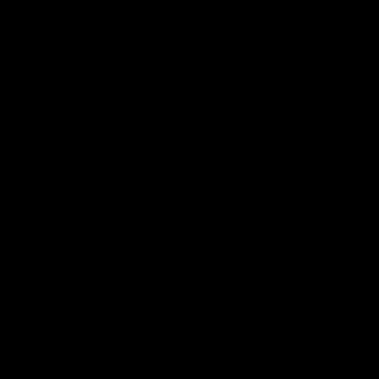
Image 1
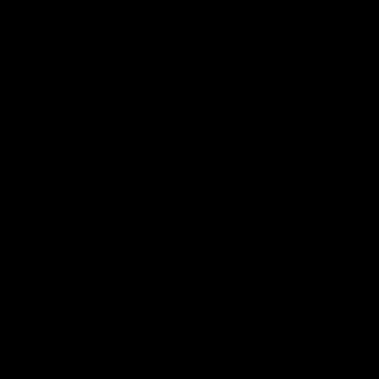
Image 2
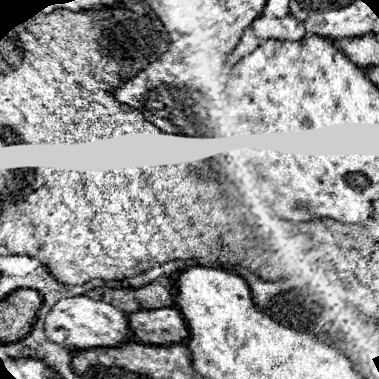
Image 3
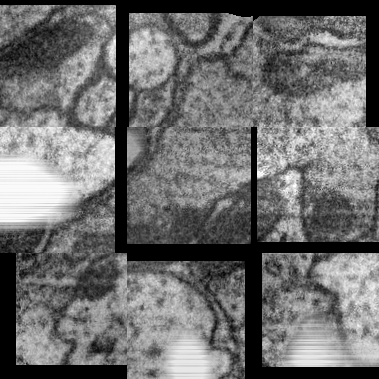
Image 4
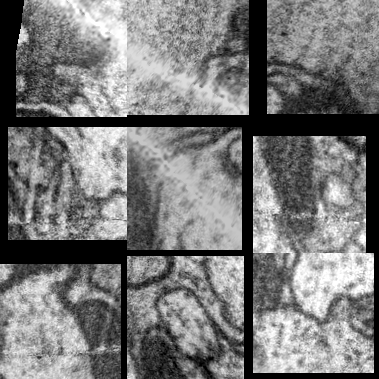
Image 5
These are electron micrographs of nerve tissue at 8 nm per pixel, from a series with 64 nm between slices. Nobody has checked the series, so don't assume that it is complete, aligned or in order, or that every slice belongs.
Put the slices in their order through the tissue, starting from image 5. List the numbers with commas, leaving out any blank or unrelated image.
5, 3, 4

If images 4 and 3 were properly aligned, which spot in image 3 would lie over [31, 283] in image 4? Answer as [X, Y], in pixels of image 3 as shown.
[339, 260]

